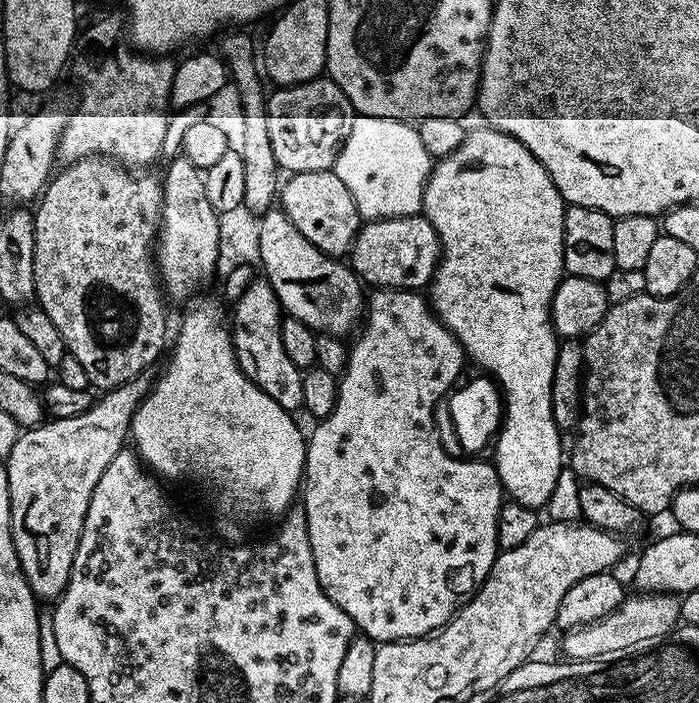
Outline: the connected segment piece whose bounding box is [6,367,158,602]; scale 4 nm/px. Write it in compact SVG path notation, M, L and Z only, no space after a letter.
M155 367L139 372L129 382L107 389L104 396L97 399L82 414L74 414L74 418L52 418L41 422L34 428L19 433L13 449L6 457L8 469L8 493L10 494L10 514L12 515L12 541L18 554L18 562L26 582L37 601L55 602L66 590L70 582L70 570L74 566L74 554L78 550L80 531L86 522L86 510L90 506L90 498L94 494L94 486L98 486L98 478L114 462L114 454L125 447L130 436L132 415L148 396L158 375Z

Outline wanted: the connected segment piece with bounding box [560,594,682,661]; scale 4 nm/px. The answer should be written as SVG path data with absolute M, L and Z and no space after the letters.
M632 594L625 595L624 600L610 614L606 614L598 622L583 624L563 633L564 641L560 648L569 661L599 660L612 656L615 652L630 650L630 646L648 644L652 640L660 640L667 636L681 623L681 601L672 594Z

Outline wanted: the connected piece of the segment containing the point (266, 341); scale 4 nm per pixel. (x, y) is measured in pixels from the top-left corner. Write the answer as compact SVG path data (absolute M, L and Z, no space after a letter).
M256 278L246 286L245 292L234 303L230 312L232 345L236 351L236 361L240 369L257 384L278 406L296 414L304 407L303 375L301 369L290 362L286 350L282 350L280 322L282 309L280 300L274 294L267 280Z

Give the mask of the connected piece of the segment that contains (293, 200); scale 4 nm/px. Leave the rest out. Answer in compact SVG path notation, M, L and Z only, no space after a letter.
M334 170L326 172L294 172L287 177L288 181L283 181L278 192L278 204L284 213L290 218L290 222L306 238L306 242L314 242L318 250L322 250L328 256L344 258L351 253L352 243L356 233L360 230L362 217L350 190L342 183L342 178Z

